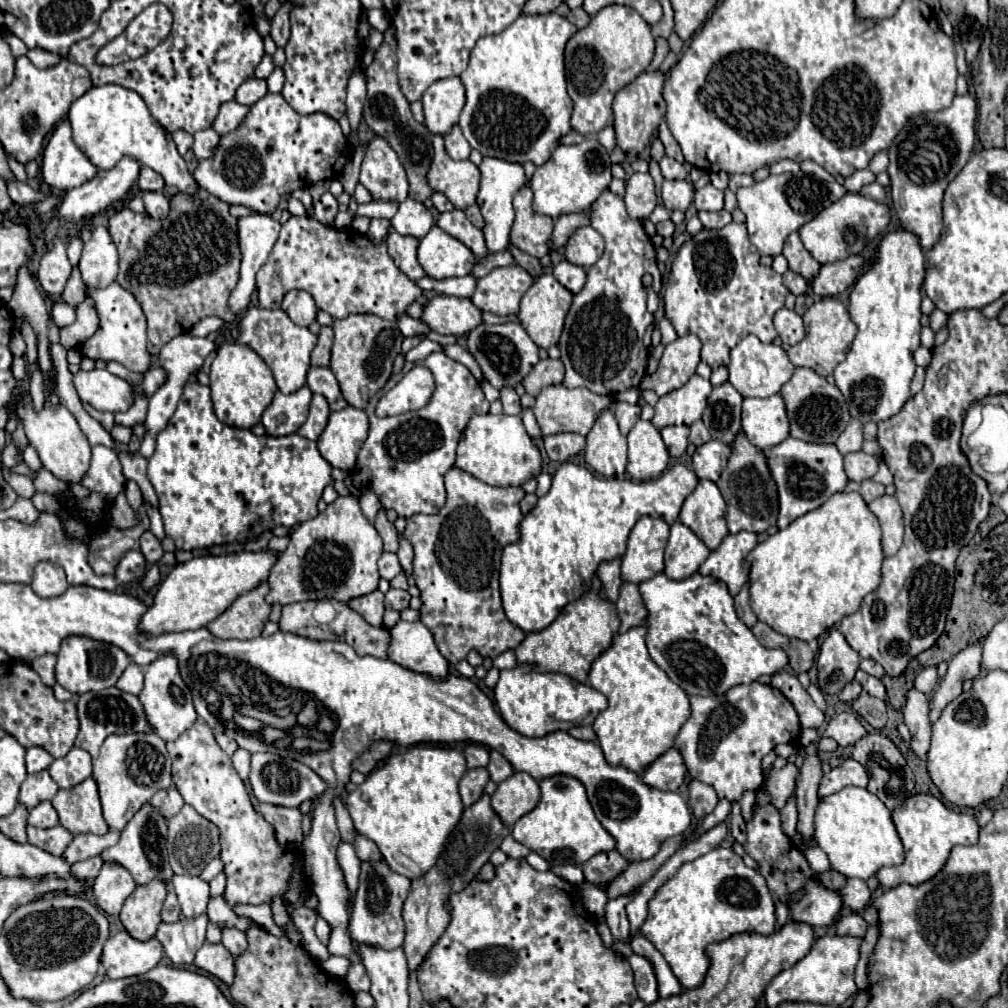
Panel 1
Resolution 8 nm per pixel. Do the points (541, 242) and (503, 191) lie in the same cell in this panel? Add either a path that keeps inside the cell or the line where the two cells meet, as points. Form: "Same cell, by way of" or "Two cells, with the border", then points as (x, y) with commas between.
Two cells, with the border (510, 247), (510, 231), (515, 219), (515, 211), (512, 205), (512, 201), (514, 195), (524, 185), (527, 184)

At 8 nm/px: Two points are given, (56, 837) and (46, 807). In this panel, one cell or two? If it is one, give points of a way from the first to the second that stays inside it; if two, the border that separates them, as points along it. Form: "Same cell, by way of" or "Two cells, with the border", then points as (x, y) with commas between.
Two cells, with the border (28, 823), (31, 824), (31, 826), (36, 826), (37, 828), (42, 829), (51, 829), (59, 825)

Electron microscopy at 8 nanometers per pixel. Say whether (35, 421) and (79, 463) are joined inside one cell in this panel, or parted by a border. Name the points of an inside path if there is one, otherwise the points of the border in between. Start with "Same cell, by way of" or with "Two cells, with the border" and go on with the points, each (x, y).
Same cell, by way of (54, 448)

